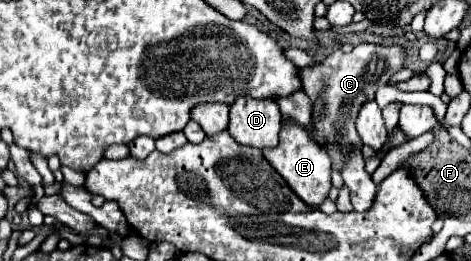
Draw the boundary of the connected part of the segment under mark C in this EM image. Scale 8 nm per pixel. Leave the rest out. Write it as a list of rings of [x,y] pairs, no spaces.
[[[359,43],[355,45],[355,49],[351,53],[343,53],[343,51],[333,51],[327,59],[323,59],[317,65],[311,67],[301,67],[299,69],[299,79],[303,85],[303,91],[311,97],[311,101],[315,103],[315,99],[321,93],[321,85],[327,85],[323,99],[325,99],[325,113],[327,117],[321,123],[313,123],[311,127],[311,137],[319,143],[323,141],[331,141],[341,145],[343,151],[351,149],[351,147],[359,147],[361,149],[361,139],[355,131],[355,117],[359,107],[367,101],[375,97],[375,91],[383,85],[389,83],[389,79],[401,71],[405,67],[405,47],[403,45],[377,45],[377,43]]]

